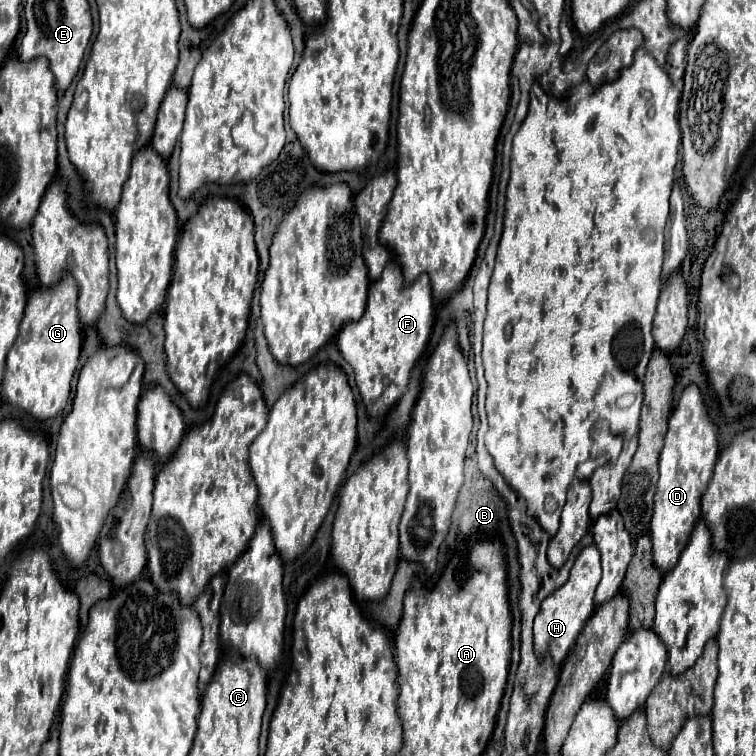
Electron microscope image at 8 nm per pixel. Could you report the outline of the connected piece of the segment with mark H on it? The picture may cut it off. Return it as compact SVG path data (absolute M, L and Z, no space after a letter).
M591 544L591 546L583 548L581 554L577 556L577 560L571 568L569 580L543 600L541 610L539 610L535 624L533 624L535 656L543 658L549 654L553 658L555 666L563 664L569 650L575 646L579 632L583 630L585 622L591 618L591 614L595 610L593 594L595 594L595 588L599 584L599 576L601 576L601 560L599 560L599 552L597 552L595 544Z

